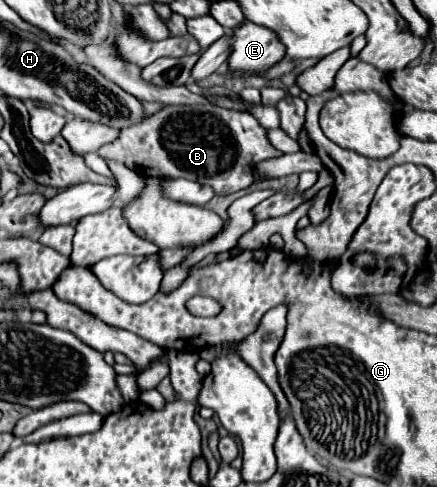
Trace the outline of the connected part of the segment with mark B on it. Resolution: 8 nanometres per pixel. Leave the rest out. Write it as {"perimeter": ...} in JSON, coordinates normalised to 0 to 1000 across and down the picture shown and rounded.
{"perimeter":[[[387,216],[359,228],[355,236],[336,240],[336,248],[304,257],[295,265],[281,265],[272,281],[236,298],[222,310],[222,318],[249,331],[286,335],[295,347],[304,347],[327,363],[355,363],[355,368],[419,363],[419,368],[437,368],[460,380],[487,384],[497,400],[524,400],[584,376],[579,347],[593,331],[620,326],[643,314],[620,302],[620,294],[611,290],[611,269],[570,232],[529,228],[529,224],[487,220],[487,216]]]}

